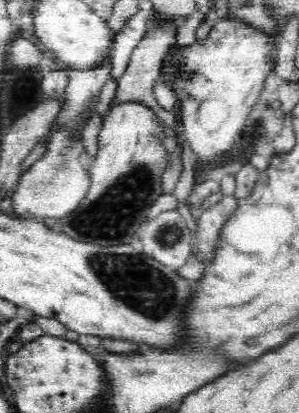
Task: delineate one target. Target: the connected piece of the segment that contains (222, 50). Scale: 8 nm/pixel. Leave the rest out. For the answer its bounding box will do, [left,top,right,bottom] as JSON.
[175,17,275,162]

